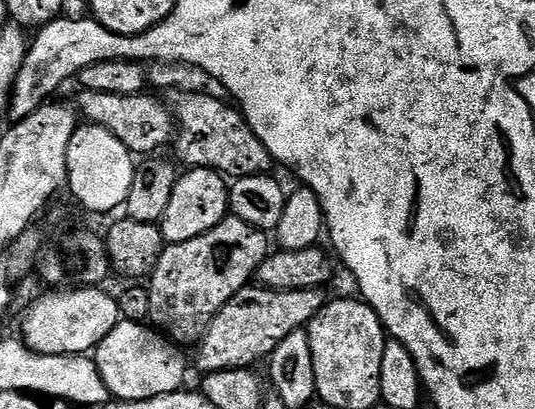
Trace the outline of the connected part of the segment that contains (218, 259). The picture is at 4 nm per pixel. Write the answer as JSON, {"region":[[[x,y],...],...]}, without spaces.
{"region":[[[230,216],[211,232],[195,236],[195,240],[166,245],[159,264],[147,279],[151,296],[149,322],[182,347],[200,343],[223,304],[254,281],[263,260],[269,257],[271,247],[265,238],[266,231]]]}

